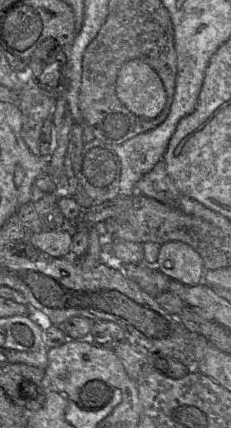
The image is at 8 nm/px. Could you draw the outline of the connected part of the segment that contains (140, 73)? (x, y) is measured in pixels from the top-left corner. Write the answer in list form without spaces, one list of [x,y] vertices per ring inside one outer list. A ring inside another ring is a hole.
[[[141,60],[122,65],[116,80],[116,95],[129,111],[142,119],[156,118],[167,101],[161,78]]]

